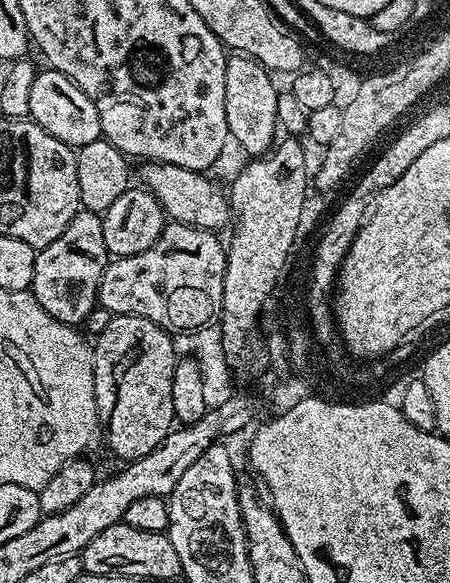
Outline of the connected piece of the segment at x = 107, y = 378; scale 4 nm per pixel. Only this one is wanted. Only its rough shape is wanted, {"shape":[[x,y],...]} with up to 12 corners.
{"shape":[[111,316],[95,401],[123,462],[176,423],[172,333]]}

